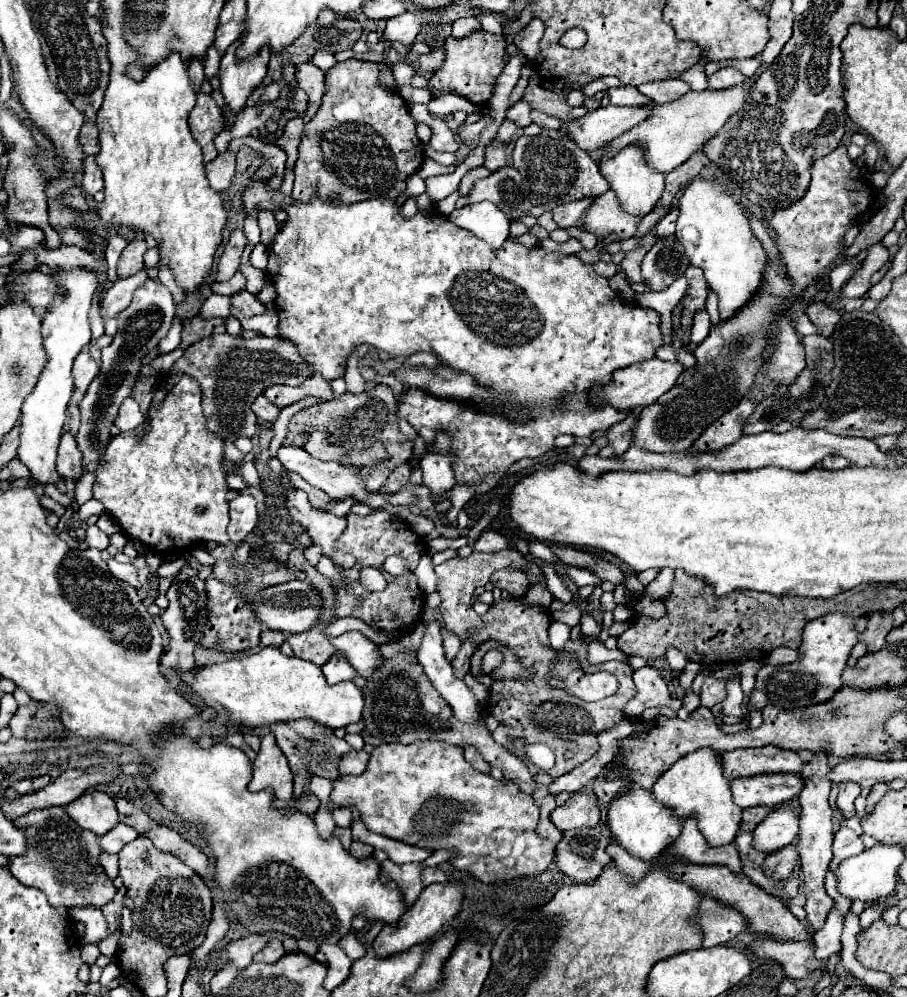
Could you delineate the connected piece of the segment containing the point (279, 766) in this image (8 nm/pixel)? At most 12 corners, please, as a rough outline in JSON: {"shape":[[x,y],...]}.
{"shape":[[272,734],[262,738],[248,790],[292,800],[292,772]]}

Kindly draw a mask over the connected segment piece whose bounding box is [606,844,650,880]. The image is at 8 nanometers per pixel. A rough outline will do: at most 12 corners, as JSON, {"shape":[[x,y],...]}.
{"shape":[[620,844],[606,852],[626,876],[634,880],[648,872],[650,864],[630,856]]}

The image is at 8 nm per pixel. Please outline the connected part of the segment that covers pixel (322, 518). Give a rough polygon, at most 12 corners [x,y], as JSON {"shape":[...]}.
{"shape":[[288,492],[292,518],[340,568],[356,558],[334,548],[346,518],[316,510],[306,492]]}

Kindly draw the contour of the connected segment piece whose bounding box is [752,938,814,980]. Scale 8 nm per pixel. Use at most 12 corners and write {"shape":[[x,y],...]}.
{"shape":[[756,940],[758,958],[780,962],[788,978],[808,978],[806,962],[814,956],[810,942]]}

